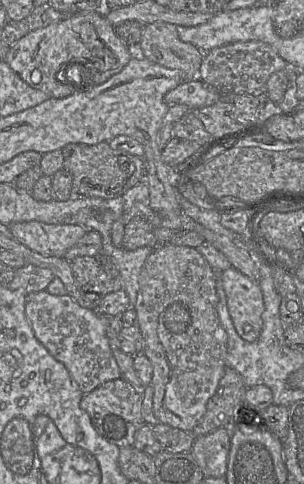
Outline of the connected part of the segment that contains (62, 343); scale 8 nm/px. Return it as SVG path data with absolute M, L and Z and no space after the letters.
M47 290L26 295L25 313L36 338L56 360L65 365L83 394L121 377L107 337L104 315L82 307L68 294L57 296Z

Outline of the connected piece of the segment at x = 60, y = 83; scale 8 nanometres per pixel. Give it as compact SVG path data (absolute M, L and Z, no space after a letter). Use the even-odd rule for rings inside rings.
M97 11L80 12L67 19L52 23L44 28L29 31L9 47L6 63L30 87L47 94L49 98L66 98L76 90L85 90L106 82L119 73L131 60L131 54L115 34L114 26ZM80 65L91 65L94 74L85 80L82 89L70 83L68 71ZM39 70L41 81L33 83L31 74Z

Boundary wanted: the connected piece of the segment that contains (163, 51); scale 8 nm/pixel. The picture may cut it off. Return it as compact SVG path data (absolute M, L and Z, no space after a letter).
M165 22L146 25L139 44L145 59L165 68L180 70L184 73L184 82L199 80L199 69L204 58L204 52L190 43L181 41L176 25Z

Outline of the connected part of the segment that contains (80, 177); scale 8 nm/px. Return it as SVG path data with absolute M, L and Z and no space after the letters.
M108 142L94 145L67 144L62 149L64 168L73 178L74 195L104 199L120 198L130 188L146 181L146 162L143 157L115 150Z

